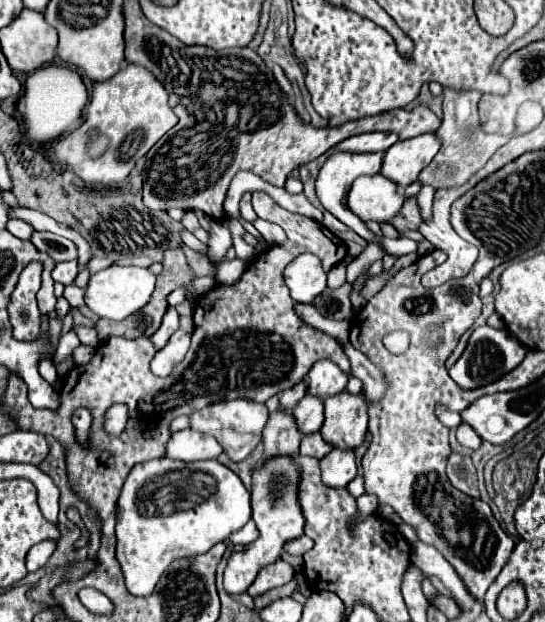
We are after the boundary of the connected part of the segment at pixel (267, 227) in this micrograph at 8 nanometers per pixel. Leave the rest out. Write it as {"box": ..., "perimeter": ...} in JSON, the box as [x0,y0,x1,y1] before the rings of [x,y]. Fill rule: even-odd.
{"box":[254,219,286,245],"perimeter":[[[256,219],[254,221],[254,227],[262,233],[262,237],[270,243],[270,245],[276,245],[276,243],[282,243],[286,241],[286,233],[280,225],[274,225],[270,221],[264,221],[264,219]]]}

